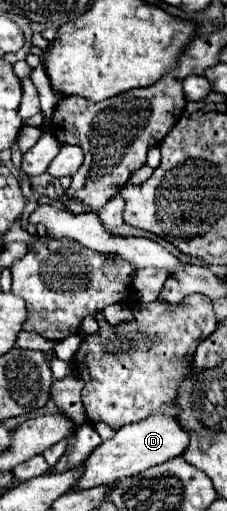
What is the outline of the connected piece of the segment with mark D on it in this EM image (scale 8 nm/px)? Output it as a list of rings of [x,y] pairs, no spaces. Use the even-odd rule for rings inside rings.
[[[150,415],[144,421],[124,425],[116,431],[116,439],[102,441],[96,451],[90,453],[90,457],[82,463],[82,477],[76,481],[72,491],[84,491],[98,485],[112,485],[118,479],[138,475],[140,471],[164,463],[172,457],[182,455],[182,451],[188,445],[188,433],[176,423],[176,417],[166,415]]]

